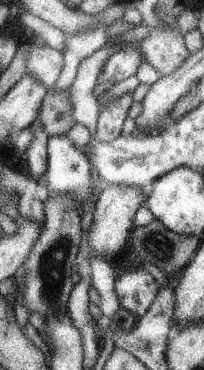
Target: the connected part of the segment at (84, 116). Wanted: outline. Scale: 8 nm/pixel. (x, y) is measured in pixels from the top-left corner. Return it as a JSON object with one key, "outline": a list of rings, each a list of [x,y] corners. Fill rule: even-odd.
{"outline":[[[120,42],[105,43],[99,50],[80,62],[77,76],[69,87],[70,99],[72,100],[72,115],[76,122],[87,126],[92,137],[96,134],[100,106],[94,93],[95,85],[101,67],[122,47],[131,46],[141,52],[139,43],[121,44]]]}

